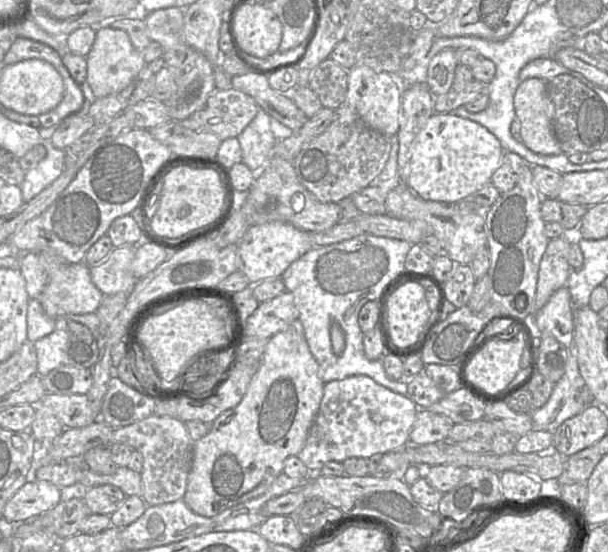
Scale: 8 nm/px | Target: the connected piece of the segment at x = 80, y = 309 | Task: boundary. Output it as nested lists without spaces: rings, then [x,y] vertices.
[[[83,261],[69,264],[63,272],[49,278],[39,302],[49,317],[58,318],[94,313],[103,296],[92,282],[90,267]]]

